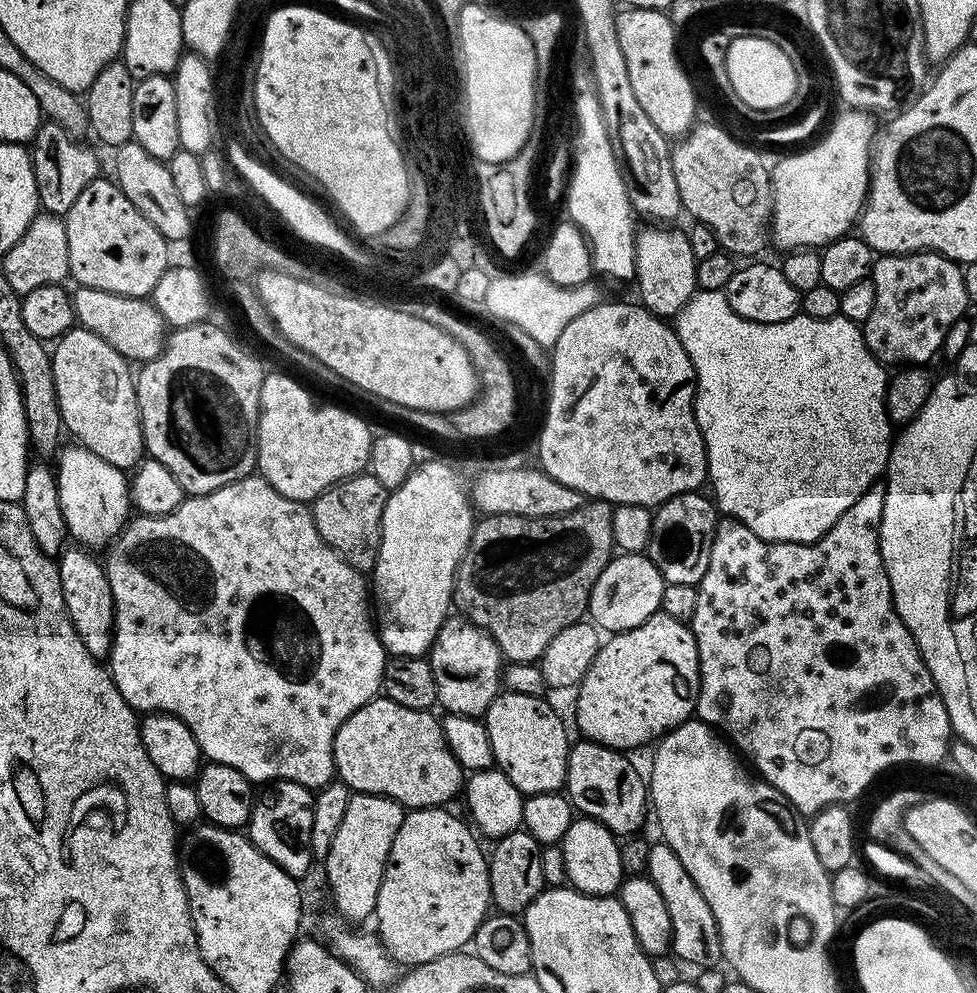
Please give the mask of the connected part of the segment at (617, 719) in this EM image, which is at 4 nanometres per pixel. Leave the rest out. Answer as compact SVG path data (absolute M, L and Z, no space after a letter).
M661 611L656 612L646 622L642 622L642 626L634 626L634 630L626 630L625 632L617 632L609 635L607 639L601 643L598 654L590 666L590 670L586 670L582 682L574 692L574 695L576 695L576 724L580 727L581 732L579 735L585 740L592 740L596 744L605 744L608 748L617 750L640 748L643 744L648 743L651 745L653 742L659 741L665 732L671 732L672 729L677 728L679 724L684 724L687 720L693 719L696 711L696 699L699 697L699 690L699 654L691 627L682 622L678 622L674 618L670 618L670 614Z

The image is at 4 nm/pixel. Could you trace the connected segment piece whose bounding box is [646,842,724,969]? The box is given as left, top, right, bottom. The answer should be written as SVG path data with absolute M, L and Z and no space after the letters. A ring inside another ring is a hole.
M657 842L657 844L651 845L646 876L652 880L654 886L662 894L663 901L666 902L672 927L671 951L685 965L696 964L697 969L717 967L724 955L718 922L714 918L706 898L702 898L702 890L698 890L698 886L694 886L694 878L690 878L690 874L686 874L686 866L682 866L682 862L678 862L678 854L674 854L674 850L669 844Z

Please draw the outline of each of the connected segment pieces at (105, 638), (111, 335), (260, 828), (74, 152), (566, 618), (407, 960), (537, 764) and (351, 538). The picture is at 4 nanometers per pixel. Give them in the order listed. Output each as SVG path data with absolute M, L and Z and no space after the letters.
M77 544L67 545L64 550L60 553L57 559L57 568L60 571L60 581L62 582L62 598L66 602L66 614L70 614L70 622L74 622L74 630L78 630L78 638L82 638L82 646L86 646L86 650L90 650L90 654L95 660L103 661L105 657L111 653L112 650L112 627L114 626L114 604L112 602L112 591L110 590L110 582L107 580L107 570L105 565L98 559L98 561L93 557L95 556L89 549L82 547Z
M77 287L71 293L72 309L79 327L98 334L98 338L106 338L118 354L122 354L129 362L147 362L158 358L166 347L166 325L162 314L158 314L151 299L139 296L123 296L110 294L106 290Z
M274 780L259 789L252 806L252 816L246 825L246 835L253 846L266 858L270 858L286 874L297 878L303 878L308 872L308 867L314 863L312 843L310 842L310 830L314 826L314 802L316 801L313 789L302 786L298 782L289 780Z
M51 122L41 123L36 137L30 142L34 178L38 186L40 207L45 212L61 218L67 217L70 206L101 175L100 160L92 148L83 148L62 126Z
M592 500L586 502L578 510L561 516L490 516L485 515L484 521L477 523L472 530L472 537L468 543L468 549L464 551L464 557L456 568L456 582L454 585L454 608L464 619L469 620L475 628L481 628L500 648L501 657L513 664L536 664L546 646L554 642L554 637L566 626L577 624L585 619L588 611L588 599L590 590L594 590L594 582L598 582L598 574L606 570L606 566L612 561L614 545L612 542L612 510L613 505L607 500Z
M447 807L439 808L414 808L405 815L402 826L398 826L398 834L394 834L394 846L390 846L390 858L386 862L386 870L382 878L382 886L378 890L378 902L374 913L375 931L378 933L380 941L384 944L384 948L392 959L402 966L415 966L417 964L425 964L439 956L445 956L451 952L461 951L465 947L464 944L473 939L478 930L478 926L484 921L485 916L489 915L490 905L492 904L492 895L490 894L490 878L488 877L488 862L486 852L480 849L481 841L474 835L473 829L467 823L463 824L456 816L448 813Z
M504 690L490 702L482 717L490 734L495 767L504 772L525 797L560 792L565 787L570 739L563 718L546 701L544 696Z
M365 470L357 476L341 480L339 484L323 492L317 500L311 501L310 511L314 526L322 542L333 548L358 573L371 573L378 562L380 539L384 533L382 514L386 510L389 495L389 488L382 486L378 478Z

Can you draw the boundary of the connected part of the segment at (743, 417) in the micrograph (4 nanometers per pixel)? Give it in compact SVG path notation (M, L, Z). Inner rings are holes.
M698 290L682 306L682 310L674 318L676 336L686 346L686 354L690 354L690 362L696 371L696 421L702 430L702 438L706 446L708 459L708 478L714 484L717 495L714 501L717 509L725 517L742 522L758 534L758 538L774 544L790 542L791 544L812 544L821 540L832 529L834 522L866 494L872 485L887 473L888 459L892 453L894 425L886 410L886 390L890 379L885 365L870 354L866 346L863 327L850 322L845 316L819 320L803 314L797 314L786 322L770 322L759 324L742 318L730 306L727 295L723 291L707 292Z

